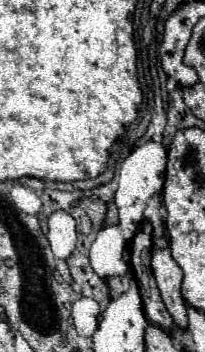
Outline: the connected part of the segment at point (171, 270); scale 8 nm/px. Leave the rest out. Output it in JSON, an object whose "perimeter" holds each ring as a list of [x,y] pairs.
{"perimeter":[[[153,248],[153,276],[157,280],[157,286],[161,290],[161,298],[165,302],[165,308],[173,316],[173,322],[179,328],[187,328],[187,304],[181,294],[183,284],[183,270],[173,260],[169,250]]]}

